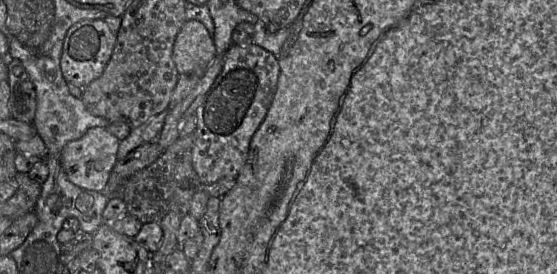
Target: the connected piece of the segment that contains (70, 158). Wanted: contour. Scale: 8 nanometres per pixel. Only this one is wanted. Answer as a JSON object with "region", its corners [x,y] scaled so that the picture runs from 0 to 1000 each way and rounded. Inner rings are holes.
{"region":[[[160,471],[145,504],[124,518],[111,547],[108,595],[120,653],[153,697],[185,701],[210,591],[214,511],[192,471]]]}

